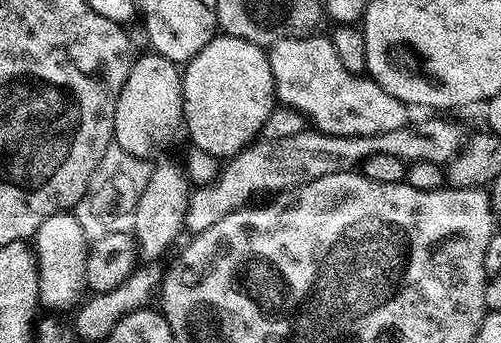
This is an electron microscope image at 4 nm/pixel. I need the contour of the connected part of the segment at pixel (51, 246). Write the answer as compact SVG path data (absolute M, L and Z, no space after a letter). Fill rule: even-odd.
M62 211L37 229L33 236L35 264L39 267L39 305L44 312L74 312L83 303L87 289L87 252L89 241L73 213Z

